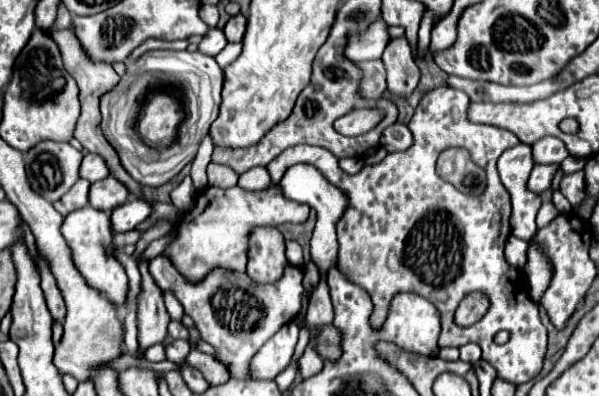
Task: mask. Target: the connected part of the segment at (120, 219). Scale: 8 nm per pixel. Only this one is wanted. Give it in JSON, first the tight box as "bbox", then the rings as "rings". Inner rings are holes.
{"bbox":[111,198,153,232],"rings":[[[131,198],[131,202],[125,202],[117,206],[111,214],[113,230],[115,232],[127,232],[133,230],[137,224],[147,220],[153,214],[153,206],[145,202],[143,198]]]}

